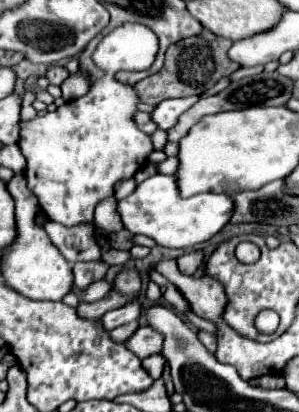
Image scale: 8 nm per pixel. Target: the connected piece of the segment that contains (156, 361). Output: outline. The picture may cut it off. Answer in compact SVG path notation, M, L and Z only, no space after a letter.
M158 353L158 355L148 355L146 359L142 359L142 365L144 365L144 369L148 371L148 375L150 375L152 379L160 379L160 377L162 377L164 363L166 363L166 359L164 359L160 353Z

